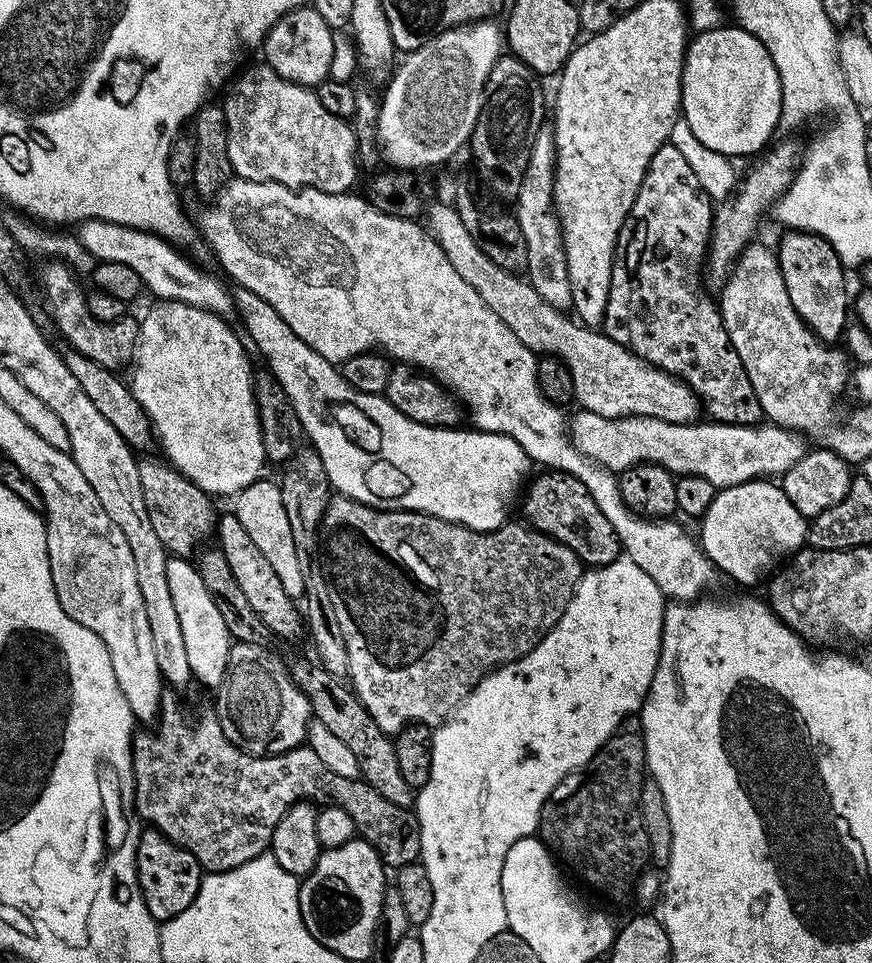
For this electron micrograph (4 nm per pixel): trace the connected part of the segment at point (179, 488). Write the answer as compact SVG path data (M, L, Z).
M141 459L138 463L138 479L142 481L142 499L146 501L146 514L165 550L172 556L188 558L193 555L192 551L195 553L205 543L203 540L207 536L213 535L218 512L212 509L214 500L209 493L187 480L171 464L160 460Z

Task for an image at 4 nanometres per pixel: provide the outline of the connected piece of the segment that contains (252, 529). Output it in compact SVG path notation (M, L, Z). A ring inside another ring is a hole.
M261 478L235 493L236 508L234 515L242 522L242 530L250 534L250 539L258 545L258 550L270 562L282 582L282 590L293 598L304 595L304 579L302 569L298 566L298 553L294 550L294 537L290 534L290 518L286 518L286 506L282 506L280 485L275 479Z

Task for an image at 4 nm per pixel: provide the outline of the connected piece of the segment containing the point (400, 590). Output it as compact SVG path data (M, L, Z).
M339 494L329 499L328 509L320 523L320 554L324 577L328 579L330 586L330 599L334 602L334 610L342 630L342 642L346 642L347 679L370 718L374 718L374 722L378 722L384 732L395 734L408 724L443 724L475 690L482 677L534 650L534 646L538 646L538 642L542 642L542 638L550 634L562 614L566 614L566 606L570 606L570 598L574 598L578 582L584 577L585 565L580 563L578 554L574 554L570 546L558 542L552 536L537 532L527 523L512 523L506 522L492 532L475 532L472 528L425 512L385 512L383 508L371 508Z

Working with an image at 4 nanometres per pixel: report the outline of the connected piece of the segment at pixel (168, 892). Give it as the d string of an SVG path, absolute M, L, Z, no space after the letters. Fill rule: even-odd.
M144 830L136 844L136 873L146 910L150 910L157 922L163 922L174 918L174 914L182 914L182 910L194 902L200 889L202 869L198 858L194 858L190 850L182 850L182 846L158 831Z

